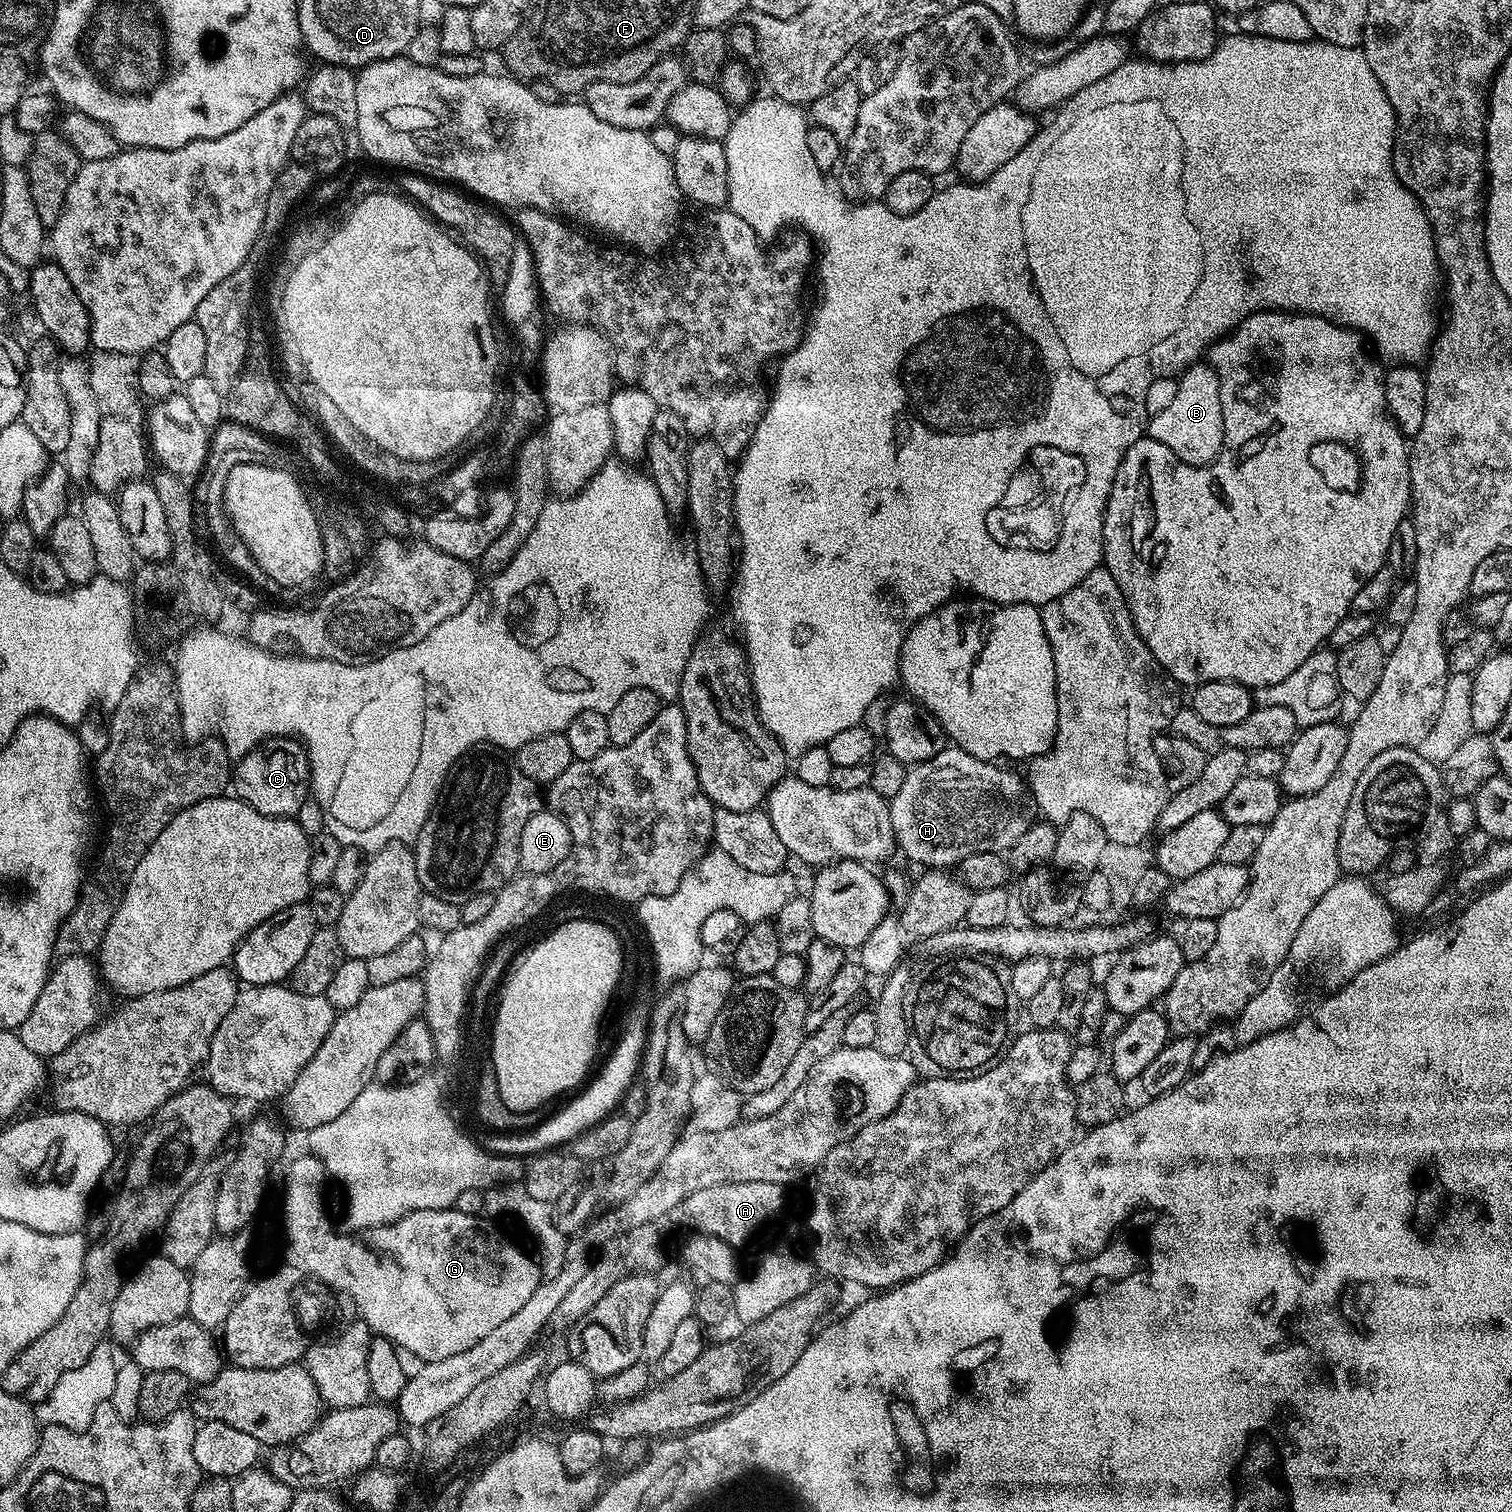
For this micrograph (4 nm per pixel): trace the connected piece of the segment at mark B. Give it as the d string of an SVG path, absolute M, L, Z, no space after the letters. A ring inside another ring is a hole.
M1199 360L1179 375L1180 380L1170 402L1149 419L1146 432L1149 439L1162 442L1171 453L1187 465L1204 467L1215 461L1224 445L1221 388L1212 365Z

